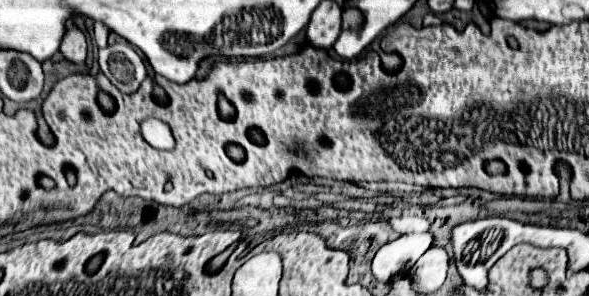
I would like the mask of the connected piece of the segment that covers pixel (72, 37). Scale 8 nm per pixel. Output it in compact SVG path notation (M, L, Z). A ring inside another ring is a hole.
M73 22L65 24L65 34L63 34L59 50L73 64L83 64L85 62L85 58L87 58L87 40L85 40L85 34Z

